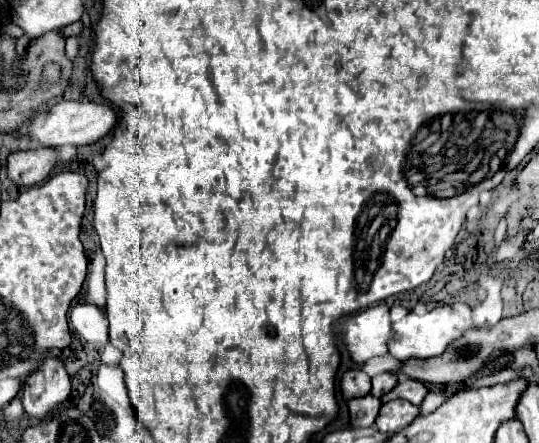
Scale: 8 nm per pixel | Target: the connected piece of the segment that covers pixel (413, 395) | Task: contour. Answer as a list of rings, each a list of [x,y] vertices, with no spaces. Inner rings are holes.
[[[403,378],[403,380],[399,380],[399,384],[391,392],[387,392],[387,396],[381,396],[381,402],[385,404],[389,400],[401,398],[401,400],[407,400],[407,402],[419,406],[423,402],[425,394],[427,394],[427,386],[425,384],[419,384],[417,380]]]

